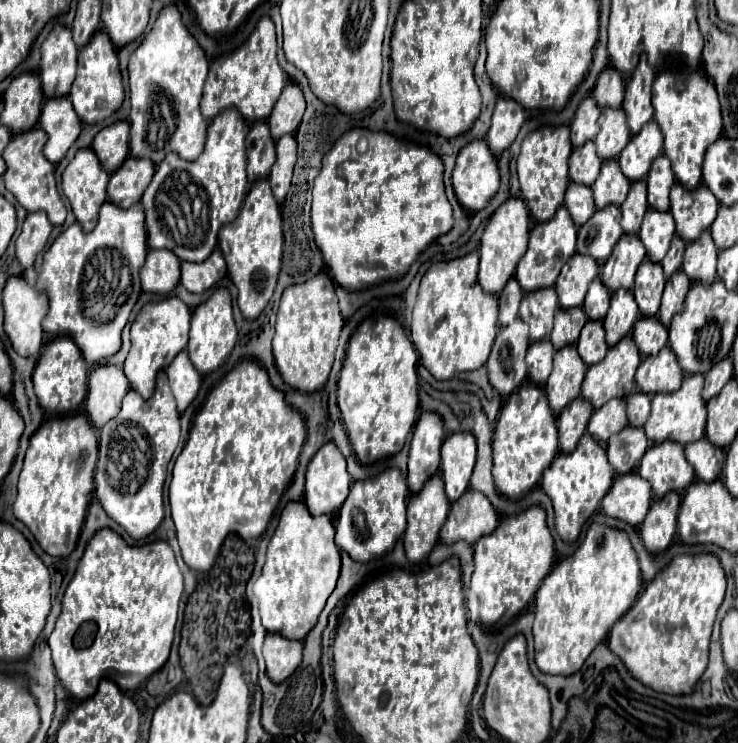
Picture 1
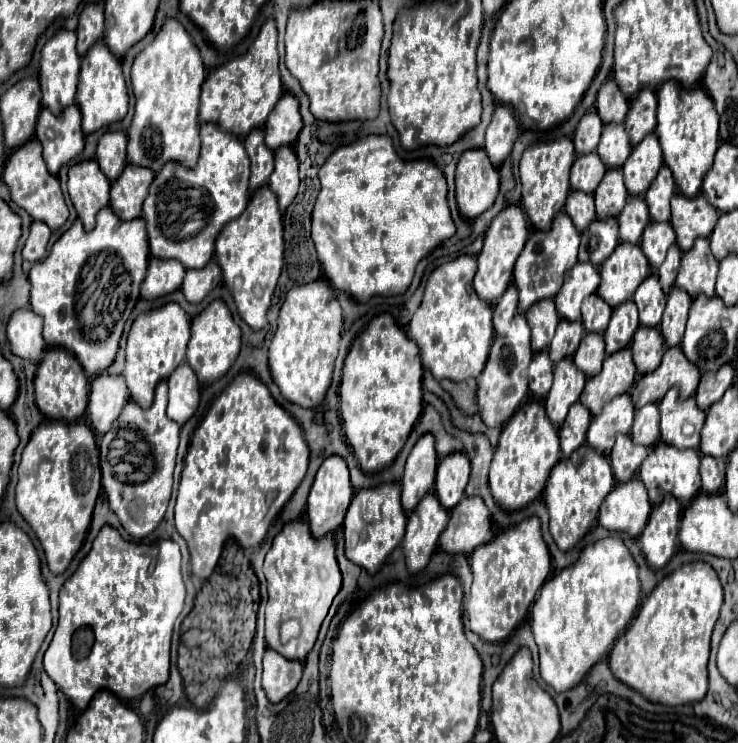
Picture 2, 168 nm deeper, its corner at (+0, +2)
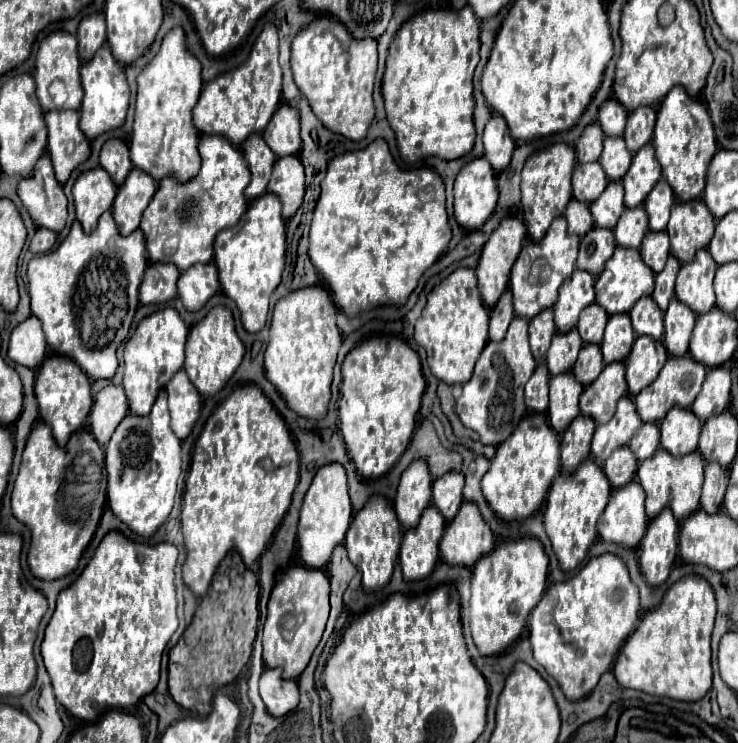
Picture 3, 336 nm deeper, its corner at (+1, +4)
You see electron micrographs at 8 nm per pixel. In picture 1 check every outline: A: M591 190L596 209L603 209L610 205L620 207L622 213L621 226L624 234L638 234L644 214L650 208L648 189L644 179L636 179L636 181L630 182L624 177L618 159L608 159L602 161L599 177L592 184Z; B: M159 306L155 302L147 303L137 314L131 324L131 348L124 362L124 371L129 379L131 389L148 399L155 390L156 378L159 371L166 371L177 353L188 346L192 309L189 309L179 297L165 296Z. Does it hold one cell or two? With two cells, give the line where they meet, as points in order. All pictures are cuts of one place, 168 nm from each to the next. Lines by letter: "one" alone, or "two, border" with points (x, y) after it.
A: two, border (631, 182), (626, 195), (620, 207)
B: one

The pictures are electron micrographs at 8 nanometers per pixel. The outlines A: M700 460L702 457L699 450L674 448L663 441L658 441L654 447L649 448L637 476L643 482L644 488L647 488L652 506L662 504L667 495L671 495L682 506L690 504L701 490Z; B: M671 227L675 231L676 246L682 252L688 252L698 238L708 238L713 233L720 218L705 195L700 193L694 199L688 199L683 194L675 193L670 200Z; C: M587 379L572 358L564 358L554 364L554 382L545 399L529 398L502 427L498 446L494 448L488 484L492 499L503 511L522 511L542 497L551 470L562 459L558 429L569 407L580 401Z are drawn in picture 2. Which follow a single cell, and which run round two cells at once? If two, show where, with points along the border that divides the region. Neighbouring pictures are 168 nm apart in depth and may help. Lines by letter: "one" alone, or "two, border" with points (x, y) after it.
A: one
B: one
C: two, border (543, 400), (543, 410), (550, 421), (558, 428)

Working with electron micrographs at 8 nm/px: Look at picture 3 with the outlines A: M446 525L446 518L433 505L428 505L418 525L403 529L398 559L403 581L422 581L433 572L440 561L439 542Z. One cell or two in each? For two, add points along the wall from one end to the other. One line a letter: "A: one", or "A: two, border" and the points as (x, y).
A: one

